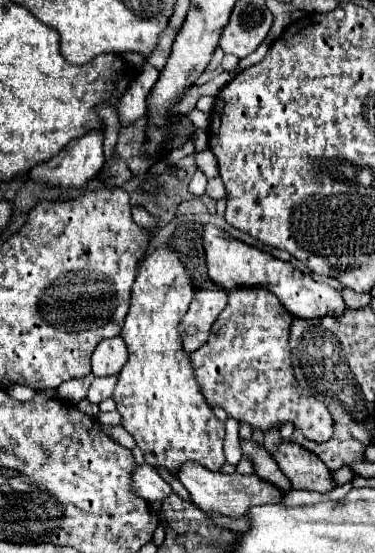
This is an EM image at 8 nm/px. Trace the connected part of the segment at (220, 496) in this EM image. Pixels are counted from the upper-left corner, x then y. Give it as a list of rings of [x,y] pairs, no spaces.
[[[183,463],[177,471],[177,479],[183,483],[183,487],[191,493],[191,499],[197,507],[203,511],[217,511],[227,517],[241,517],[255,505],[265,503],[281,503],[283,491],[279,491],[275,485],[259,479],[257,475],[225,475],[219,471],[209,471],[201,467],[199,463]]]

